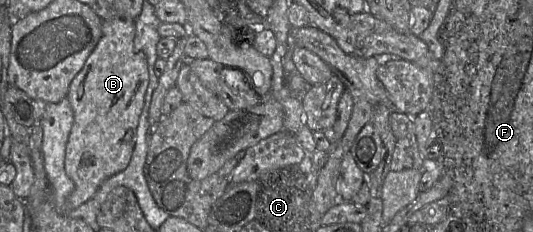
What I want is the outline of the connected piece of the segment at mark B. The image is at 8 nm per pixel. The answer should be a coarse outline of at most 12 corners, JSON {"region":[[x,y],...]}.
{"region":[[135,20],[70,84],[71,210],[131,160],[149,84]]}

